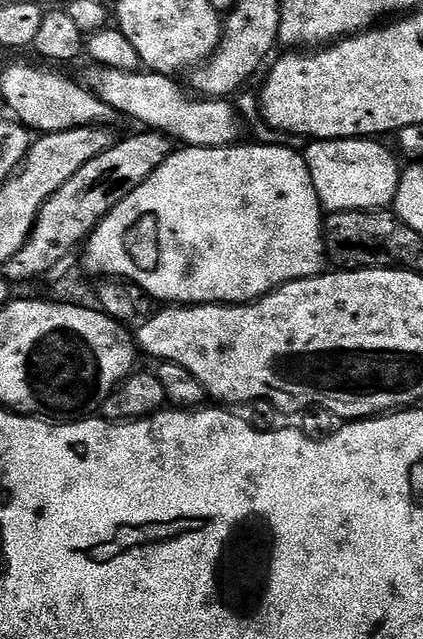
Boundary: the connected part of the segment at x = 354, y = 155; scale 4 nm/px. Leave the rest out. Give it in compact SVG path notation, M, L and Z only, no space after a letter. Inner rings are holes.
M322 138L307 143L302 153L314 180L321 207L328 214L375 210L384 212L397 201L402 166L396 163L397 155L383 146L383 141L372 138Z

